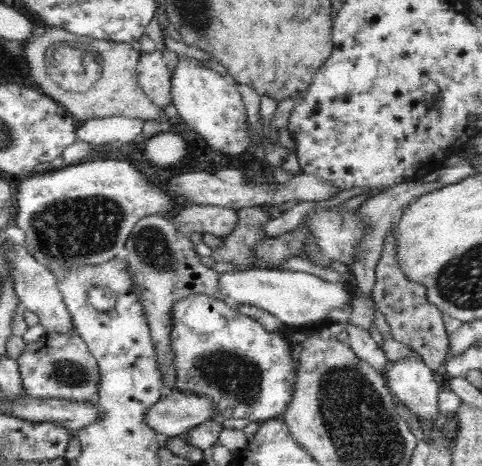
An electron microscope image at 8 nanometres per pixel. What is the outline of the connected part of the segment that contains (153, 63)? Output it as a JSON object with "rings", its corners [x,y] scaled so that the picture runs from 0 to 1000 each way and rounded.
{"rings":[[[328,107],[295,114],[282,144],[284,165],[315,223],[340,234],[357,219],[355,157],[349,152],[340,120]]]}

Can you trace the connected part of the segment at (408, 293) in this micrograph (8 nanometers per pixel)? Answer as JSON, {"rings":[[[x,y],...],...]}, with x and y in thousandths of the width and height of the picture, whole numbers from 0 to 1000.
{"rings":[[[834,442],[826,459],[813,472],[809,494],[797,506],[797,524],[780,571],[780,609],[774,618],[774,637],[780,657],[801,680],[801,689],[811,704],[811,719],[822,732],[842,738],[871,758],[873,773],[907,803],[913,788],[927,773],[925,762],[934,751],[934,719],[921,693],[921,670],[886,642],[886,618],[851,601],[828,569],[824,547],[824,511],[820,511],[820,485],[830,476],[836,451],[846,442]]]}

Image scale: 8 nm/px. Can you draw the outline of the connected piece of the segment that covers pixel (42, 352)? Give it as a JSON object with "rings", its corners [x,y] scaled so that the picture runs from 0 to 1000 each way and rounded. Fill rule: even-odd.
{"rings":[[[89,721],[37,768],[50,839],[77,858],[135,856],[185,863],[205,843],[205,788],[176,736],[141,723]]]}

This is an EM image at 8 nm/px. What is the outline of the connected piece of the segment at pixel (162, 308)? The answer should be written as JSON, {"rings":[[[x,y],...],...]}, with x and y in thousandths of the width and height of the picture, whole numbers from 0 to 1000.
{"rings":[[[320,461],[299,466],[274,491],[263,521],[259,547],[268,560],[278,597],[295,622],[297,655],[303,685],[313,710],[313,725],[324,751],[332,813],[338,815],[336,850],[365,839],[369,792],[365,762],[357,749],[357,659],[365,646],[396,631],[427,631],[448,642],[461,642],[475,659],[494,661],[488,646],[477,646],[454,616],[456,586],[440,573],[415,562],[407,526],[398,521],[390,500],[369,494],[369,487],[349,468]]]}

